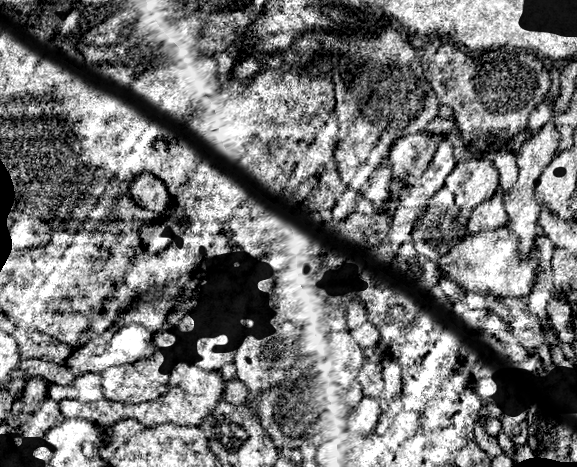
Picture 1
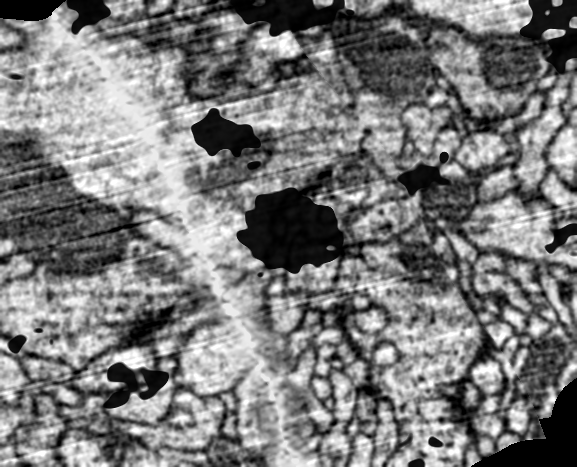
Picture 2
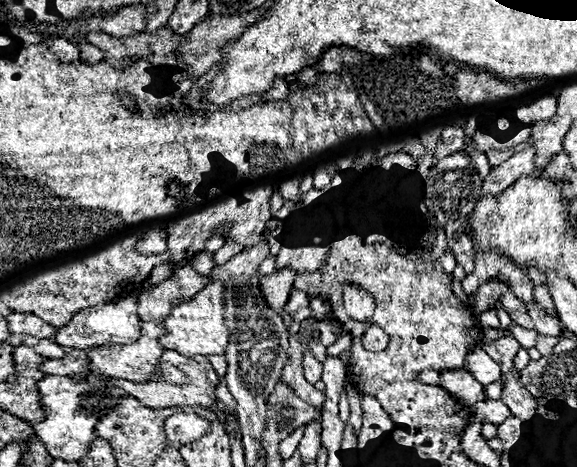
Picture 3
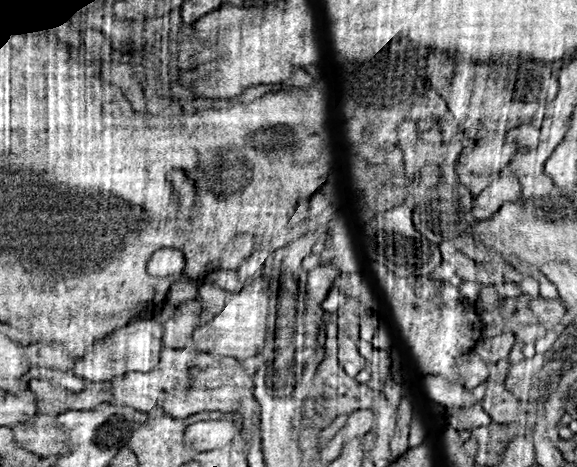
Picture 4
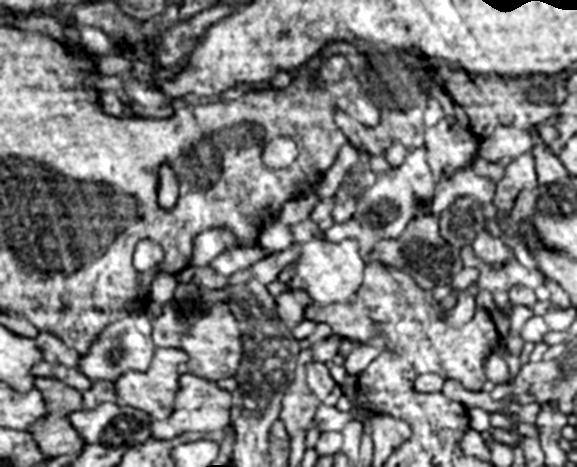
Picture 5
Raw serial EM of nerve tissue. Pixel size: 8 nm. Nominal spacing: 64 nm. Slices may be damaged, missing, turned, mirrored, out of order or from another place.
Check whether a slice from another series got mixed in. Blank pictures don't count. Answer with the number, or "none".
none

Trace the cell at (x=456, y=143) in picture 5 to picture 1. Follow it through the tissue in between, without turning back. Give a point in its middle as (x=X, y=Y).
(x=411, y=157)

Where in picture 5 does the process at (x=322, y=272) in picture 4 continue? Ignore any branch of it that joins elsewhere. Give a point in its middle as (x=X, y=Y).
(x=291, y=305)

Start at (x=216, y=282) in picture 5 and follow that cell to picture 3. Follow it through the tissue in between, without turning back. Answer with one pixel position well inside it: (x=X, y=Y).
(x=201, y=264)

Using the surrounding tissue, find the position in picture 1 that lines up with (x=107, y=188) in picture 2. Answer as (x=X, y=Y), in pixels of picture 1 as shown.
(x=114, y=157)

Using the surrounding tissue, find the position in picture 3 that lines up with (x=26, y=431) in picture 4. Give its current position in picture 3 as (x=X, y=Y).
(x=10, y=393)

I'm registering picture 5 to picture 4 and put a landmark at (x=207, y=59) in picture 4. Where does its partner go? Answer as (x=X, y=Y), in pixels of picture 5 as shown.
(x=200, y=56)

